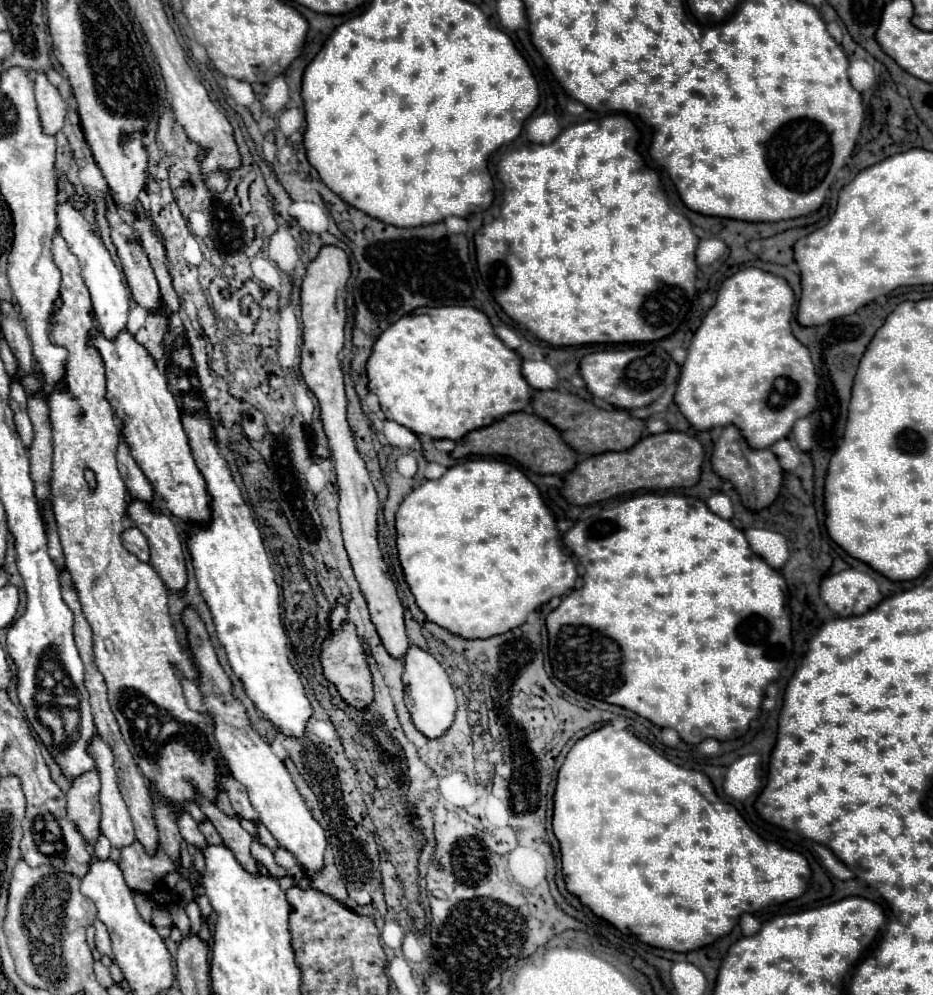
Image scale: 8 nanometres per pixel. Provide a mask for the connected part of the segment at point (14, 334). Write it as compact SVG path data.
M11 303L1 305L1 329L17 359L17 373L11 379L15 383L21 383L21 379L33 371L33 353L23 323L19 319L19 309Z

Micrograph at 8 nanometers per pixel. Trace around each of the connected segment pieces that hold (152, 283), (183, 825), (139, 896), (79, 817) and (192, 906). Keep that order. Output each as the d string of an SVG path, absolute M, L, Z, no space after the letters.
M105 197L107 201L107 221L111 227L111 239L117 247L117 255L123 263L123 273L131 287L133 299L147 311L161 307L159 285L141 245L133 245L133 227L125 225L123 213Z
M181 813L179 819L177 819L177 825L179 825L181 835L183 835L183 839L185 839L187 843L193 843L193 845L197 845L197 847L201 847L201 849L207 845L205 837L201 835L201 831L199 831L199 827L197 827L197 821L195 821L189 813Z
M135 892L134 897L135 905L140 916L146 921L151 922L151 916L153 912L153 904L143 893Z
M97 771L83 773L73 779L67 793L67 817L77 825L81 835L91 843L99 835L99 775Z
M189 903L189 905L185 907L185 911L187 911L189 919L191 919L191 931L193 931L193 933L199 933L199 929L201 929L201 911L199 911L197 903Z

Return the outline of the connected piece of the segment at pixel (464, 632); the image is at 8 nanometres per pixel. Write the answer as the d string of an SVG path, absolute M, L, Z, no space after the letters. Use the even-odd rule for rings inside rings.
M465 461L459 463L451 469L441 479L435 481L423 481L419 487L415 487L399 505L397 515L395 515L395 529L397 529L397 553L399 553L399 563L405 575L405 581L415 597L417 607L425 613L427 621L451 631L453 635L459 635L463 639L489 639L501 633L507 633L519 625L525 623L527 615L547 603L551 597L561 597L567 593L567 589L573 589L575 579L577 579L577 569L575 563L569 555L561 551L559 545L559 531L555 527L555 517L553 513L545 507L539 489L511 463L505 461Z

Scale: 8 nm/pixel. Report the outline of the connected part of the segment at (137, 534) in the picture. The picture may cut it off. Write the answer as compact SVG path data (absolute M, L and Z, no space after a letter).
M127 527L123 533L123 545L125 549L129 549L129 553L133 553L139 561L149 561L149 545L147 539L143 537L143 533L135 527Z

